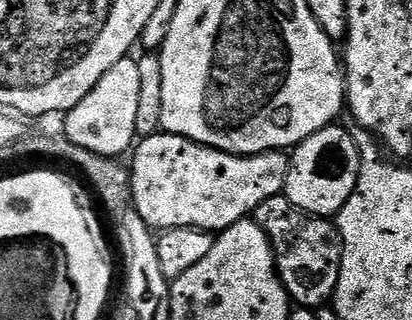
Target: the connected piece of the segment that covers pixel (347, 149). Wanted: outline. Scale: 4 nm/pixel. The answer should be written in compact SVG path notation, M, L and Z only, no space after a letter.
M339 124L325 126L320 132L308 136L293 147L289 155L290 167L286 177L284 197L296 208L318 218L333 219L342 211L348 196L356 188L360 172L360 156L353 133Z

